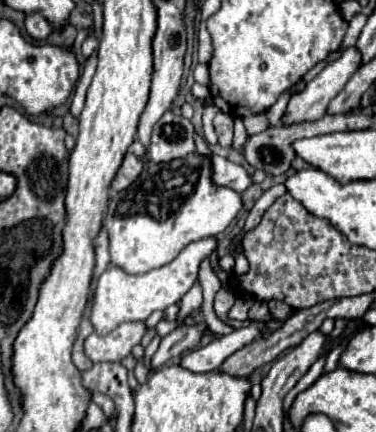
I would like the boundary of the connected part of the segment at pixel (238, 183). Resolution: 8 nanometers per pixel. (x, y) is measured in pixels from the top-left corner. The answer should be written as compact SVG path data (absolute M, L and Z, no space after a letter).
M213 157L213 179L217 181L217 185L225 185L225 187L231 187L231 189L237 189L239 193L245 191L247 187L253 185L253 179L251 175L241 167L241 165L235 165L223 157Z

